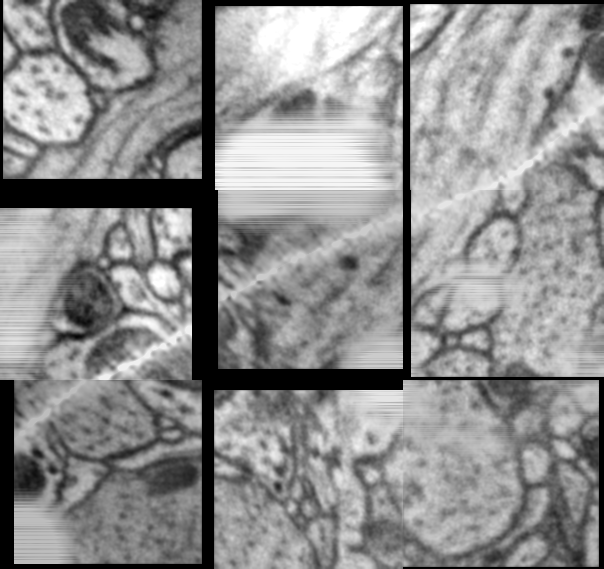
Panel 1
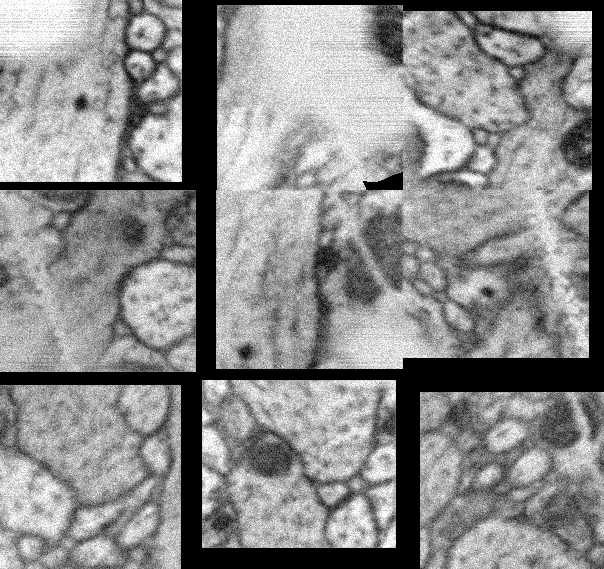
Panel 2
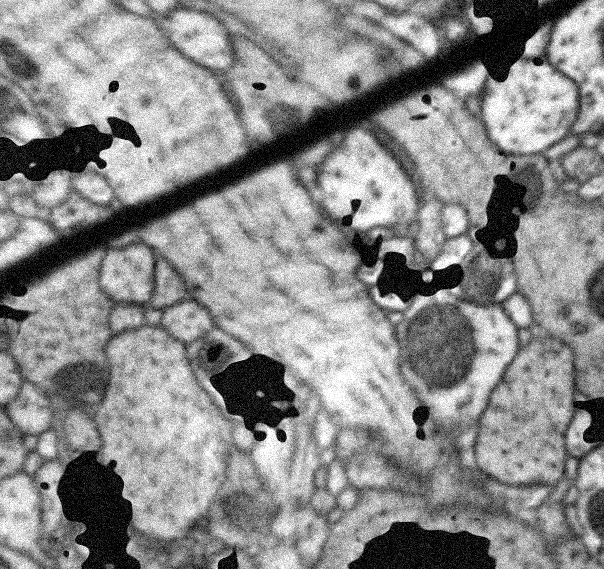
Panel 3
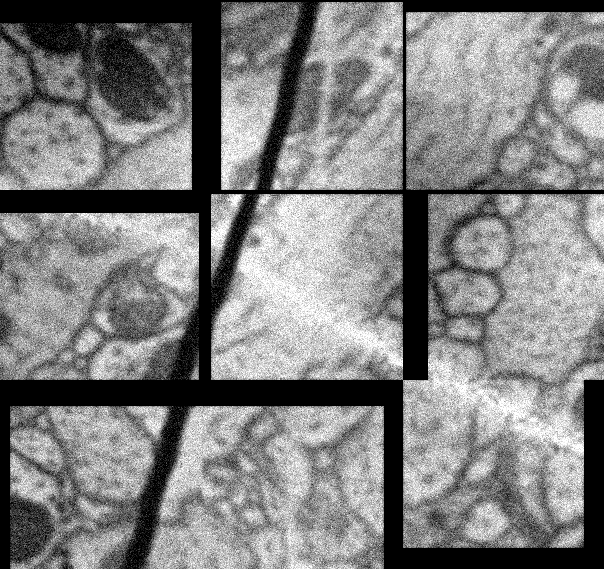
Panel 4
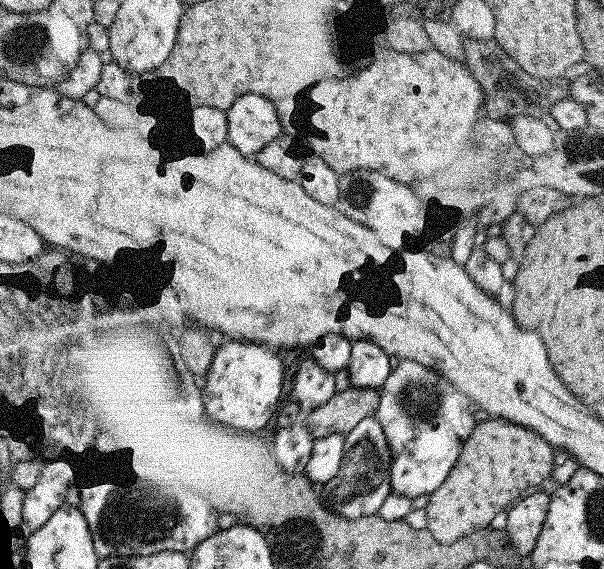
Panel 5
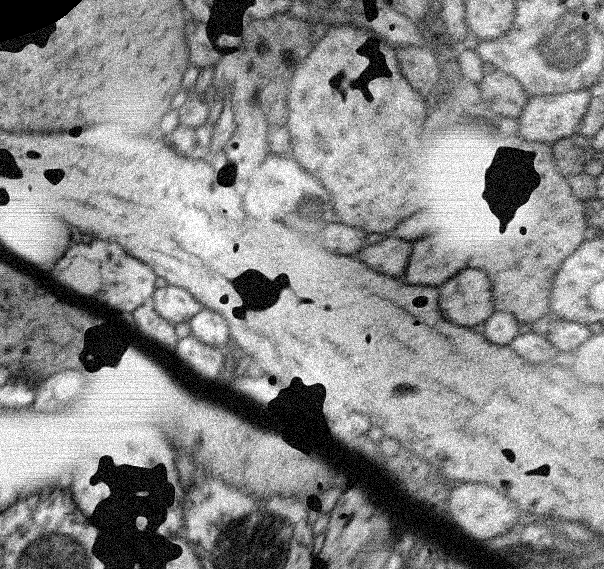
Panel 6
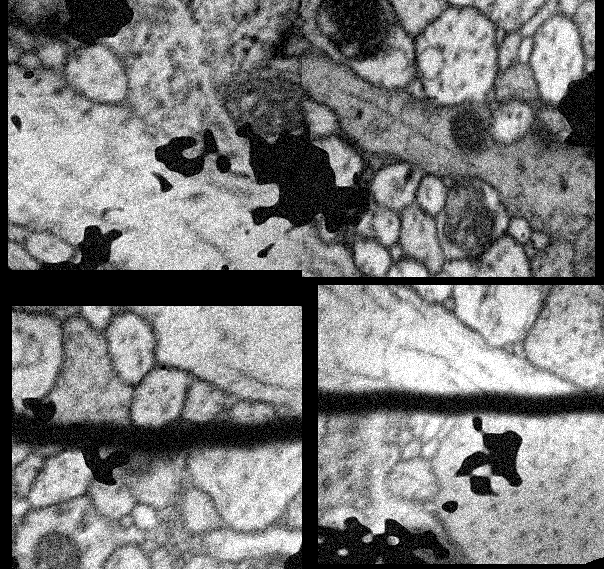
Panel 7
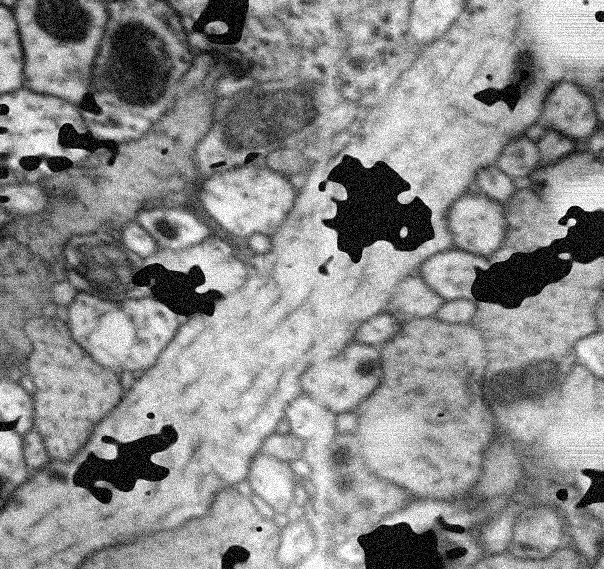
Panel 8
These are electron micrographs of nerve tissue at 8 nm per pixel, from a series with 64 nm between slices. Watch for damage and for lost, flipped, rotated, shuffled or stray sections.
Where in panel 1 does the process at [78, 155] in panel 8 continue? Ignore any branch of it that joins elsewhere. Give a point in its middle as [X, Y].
[47, 101]

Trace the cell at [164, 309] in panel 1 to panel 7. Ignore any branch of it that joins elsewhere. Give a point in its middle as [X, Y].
[430, 195]

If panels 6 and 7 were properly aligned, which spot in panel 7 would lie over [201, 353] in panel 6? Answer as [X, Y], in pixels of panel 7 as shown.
[373, 228]

